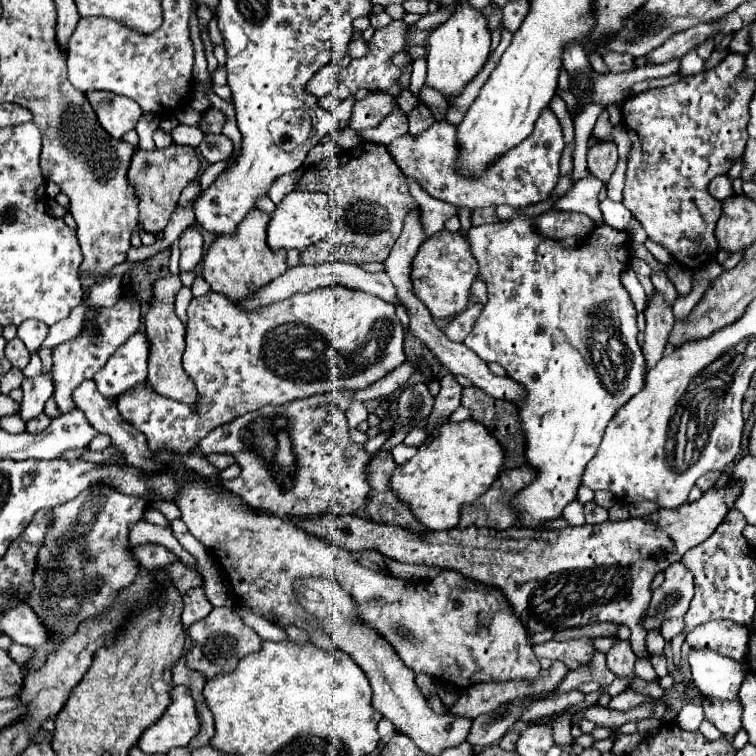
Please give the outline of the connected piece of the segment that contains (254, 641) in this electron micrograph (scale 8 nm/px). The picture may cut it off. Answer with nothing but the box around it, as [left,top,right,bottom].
[186,606,262,680]

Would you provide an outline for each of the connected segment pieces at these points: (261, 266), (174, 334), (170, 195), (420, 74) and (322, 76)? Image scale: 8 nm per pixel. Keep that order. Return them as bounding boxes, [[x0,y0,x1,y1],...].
[[202,208,288,300],[144,274,196,404],[128,144,200,234],[409,56,427,101],[308,68,336,98]]

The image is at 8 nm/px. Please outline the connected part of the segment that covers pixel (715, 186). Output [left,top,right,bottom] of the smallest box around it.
[708,176,732,200]

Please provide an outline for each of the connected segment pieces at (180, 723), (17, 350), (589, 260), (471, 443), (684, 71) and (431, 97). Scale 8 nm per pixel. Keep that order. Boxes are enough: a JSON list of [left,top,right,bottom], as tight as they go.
[[138,686,200,754],[6,338,30,370],[464,216,646,528],[390,420,504,530],[678,47,705,77],[422,86,448,120]]

